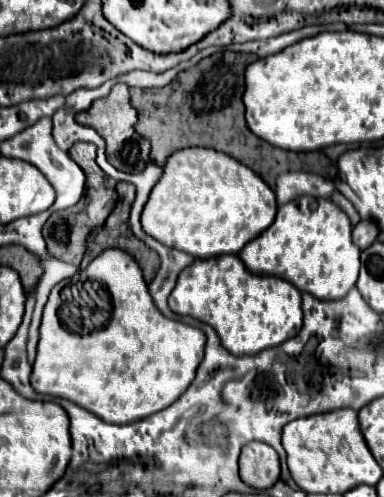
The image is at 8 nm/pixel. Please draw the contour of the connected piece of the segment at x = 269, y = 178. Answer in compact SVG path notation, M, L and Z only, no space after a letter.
M224 50L210 58L204 58L194 68L180 72L178 78L164 88L152 88L152 90L130 88L132 106L138 110L136 132L142 138L150 140L152 144L150 160L162 168L166 164L166 158L174 154L176 150L182 150L188 146L206 146L206 148L230 154L238 162L246 164L270 188L274 188L274 180L278 174L288 170L298 170L298 168L304 168L304 170L310 168L312 172L320 176L334 178L334 166L330 164L330 160L326 158L322 150L320 154L290 152L290 150L272 146L250 132L244 120L244 104L242 104L244 70L248 64L250 64L248 54Z

